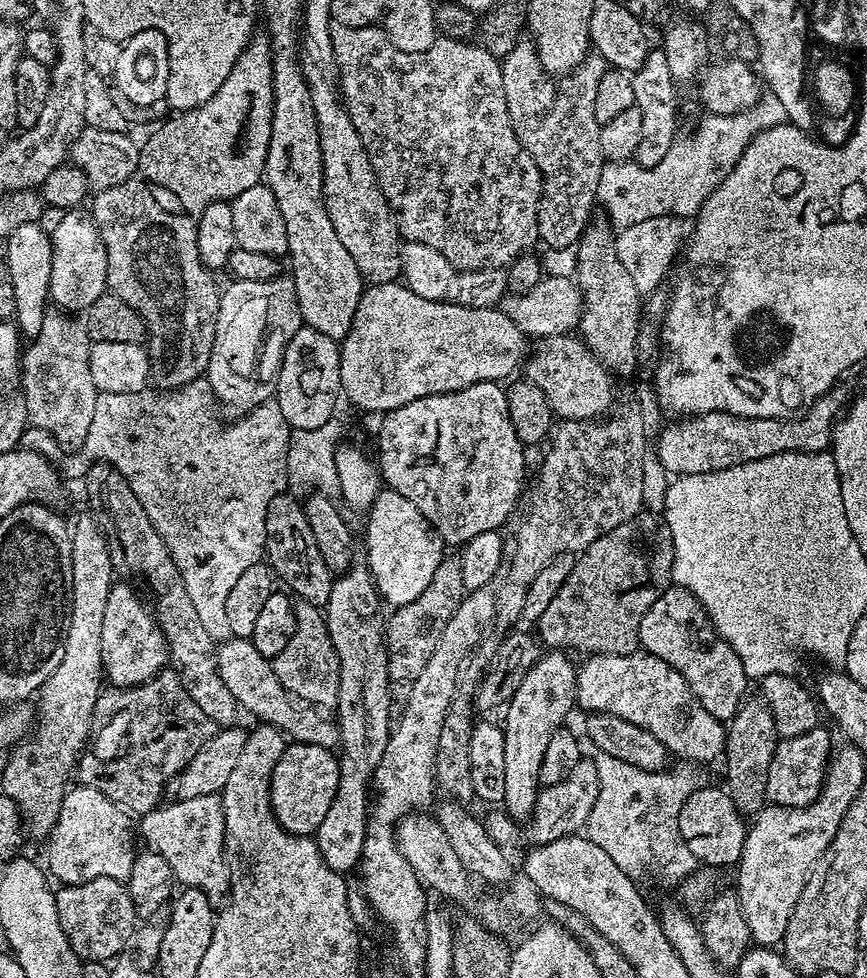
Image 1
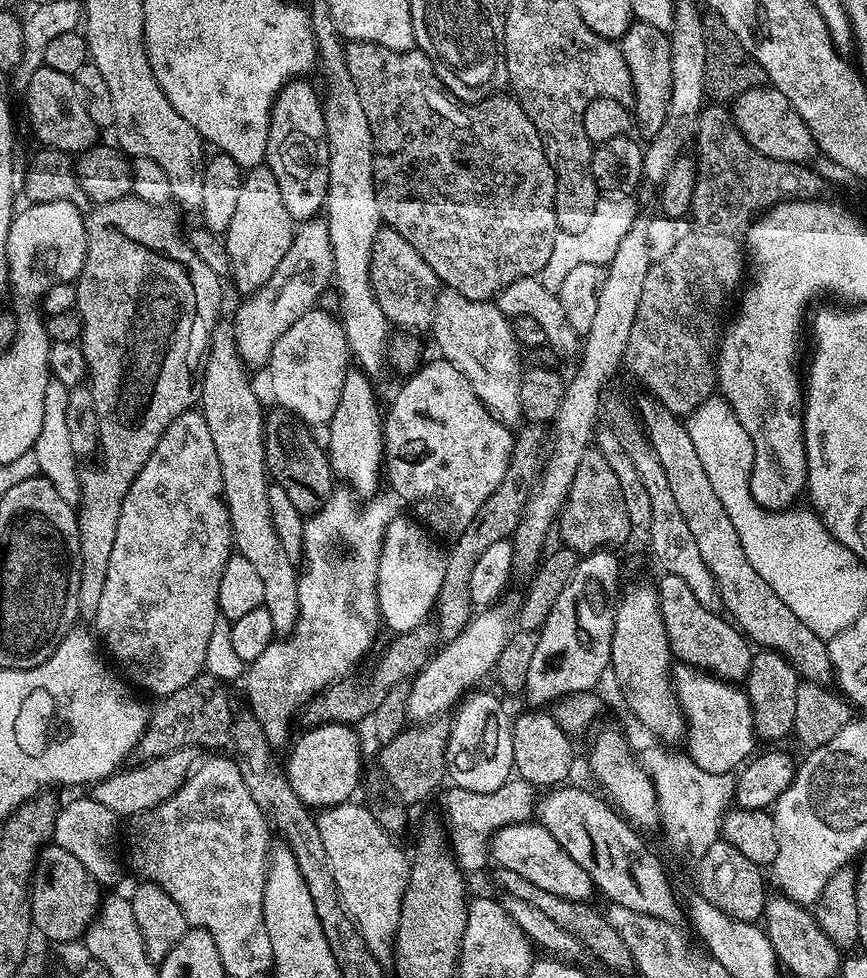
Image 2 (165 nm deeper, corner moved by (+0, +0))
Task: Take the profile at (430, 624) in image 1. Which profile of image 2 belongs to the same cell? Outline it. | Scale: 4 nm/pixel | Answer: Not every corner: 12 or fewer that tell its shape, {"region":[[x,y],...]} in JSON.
{"region":[[525,423],[506,478],[447,549],[434,609],[441,641],[472,621],[470,578],[515,534],[539,481],[545,425]]}

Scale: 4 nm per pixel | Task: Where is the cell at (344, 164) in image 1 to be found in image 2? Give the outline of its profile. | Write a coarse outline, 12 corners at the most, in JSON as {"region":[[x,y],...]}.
{"region":[[394,229],[376,235],[370,278],[389,325],[427,333],[442,285]]}

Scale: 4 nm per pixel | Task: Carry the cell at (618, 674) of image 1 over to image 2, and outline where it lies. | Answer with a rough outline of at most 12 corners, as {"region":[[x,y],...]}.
{"region":[[673,667],[687,757],[735,773],[758,744],[745,689]]}

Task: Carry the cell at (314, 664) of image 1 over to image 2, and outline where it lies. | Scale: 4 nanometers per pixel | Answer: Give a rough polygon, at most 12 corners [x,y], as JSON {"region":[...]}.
{"region":[[217,327],[200,381],[235,551],[272,631],[298,622],[298,568],[270,518],[265,409]]}

